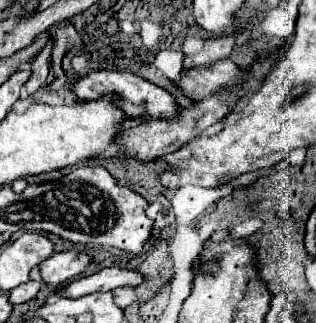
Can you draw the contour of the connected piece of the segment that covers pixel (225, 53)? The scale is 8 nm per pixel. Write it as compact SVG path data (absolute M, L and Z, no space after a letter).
M226 35L226 37L216 37L208 39L204 43L204 49L192 57L184 57L184 69L200 69L200 67L210 67L216 61L228 59L230 57L230 47L236 45L236 35Z

